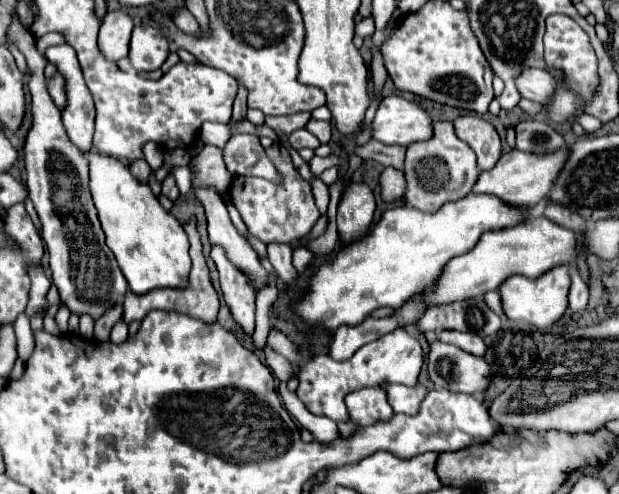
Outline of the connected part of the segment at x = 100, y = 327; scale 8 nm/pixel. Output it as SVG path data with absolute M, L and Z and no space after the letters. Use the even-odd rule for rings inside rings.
M113 306L111 310L107 310L97 322L95 322L95 342L107 342L109 340L109 332L115 326L115 322L119 322L123 316L123 308L121 306Z

